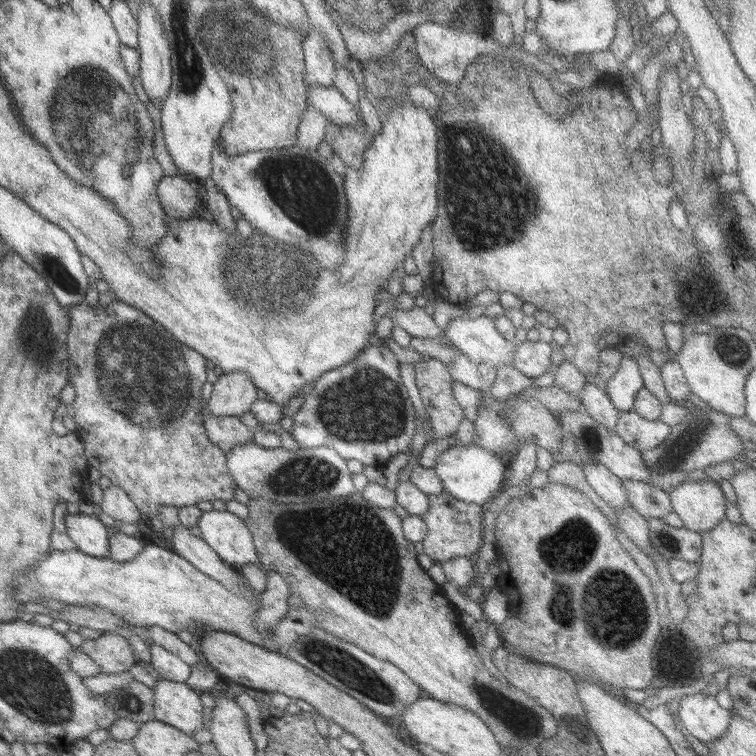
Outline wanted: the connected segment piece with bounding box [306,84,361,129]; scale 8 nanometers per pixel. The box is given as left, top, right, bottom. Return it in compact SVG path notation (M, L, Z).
M332 84L327 87L307 88L306 103L317 110L330 124L337 125L341 129L353 127L361 118L352 104L346 102Z

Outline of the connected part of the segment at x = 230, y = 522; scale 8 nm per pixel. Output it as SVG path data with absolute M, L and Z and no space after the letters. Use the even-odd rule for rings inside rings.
M229 510L201 512L197 526L200 539L217 553L223 563L235 569L243 565L260 565L244 520Z

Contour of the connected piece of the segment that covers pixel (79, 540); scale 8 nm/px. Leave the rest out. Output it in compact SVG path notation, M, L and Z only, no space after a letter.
M67 513L63 517L65 524L65 534L69 540L75 544L77 551L87 554L87 556L103 558L107 556L107 530L97 519L96 514L78 515Z

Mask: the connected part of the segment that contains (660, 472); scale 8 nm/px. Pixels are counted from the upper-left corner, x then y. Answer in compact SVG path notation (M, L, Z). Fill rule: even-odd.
M700 403L686 404L685 418L670 427L667 438L658 444L657 447L640 452L640 460L643 460L645 468L649 470L649 483L659 490L668 491L673 487L687 480L687 474L693 470L706 470L707 468L717 464L718 462L733 462L733 460L743 459L744 449L741 440L731 432L729 428L729 417L717 410L713 410L710 406Z

